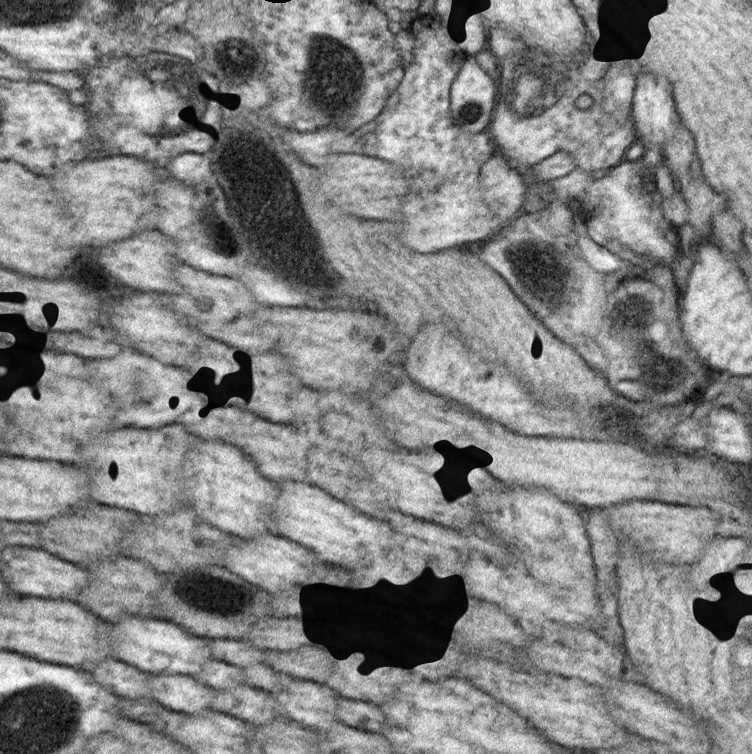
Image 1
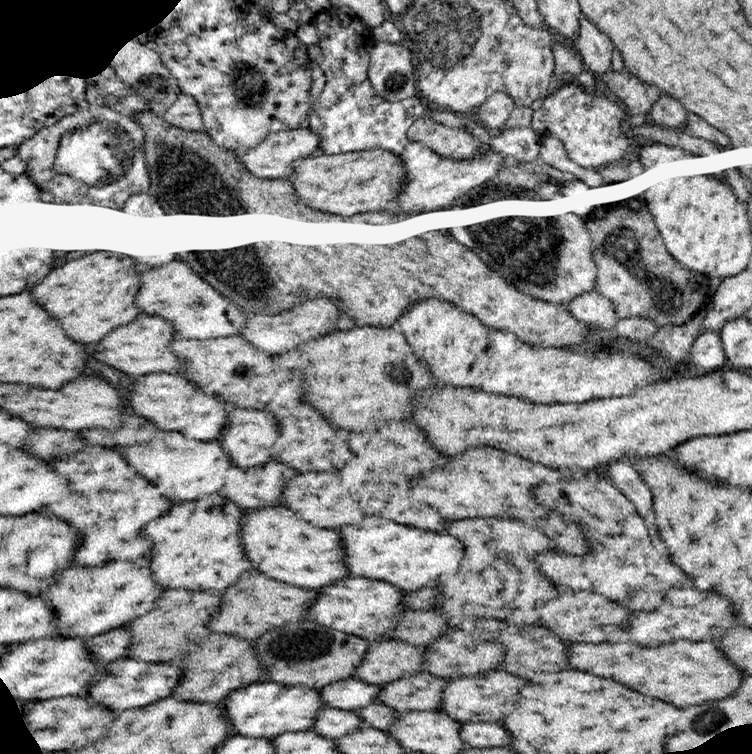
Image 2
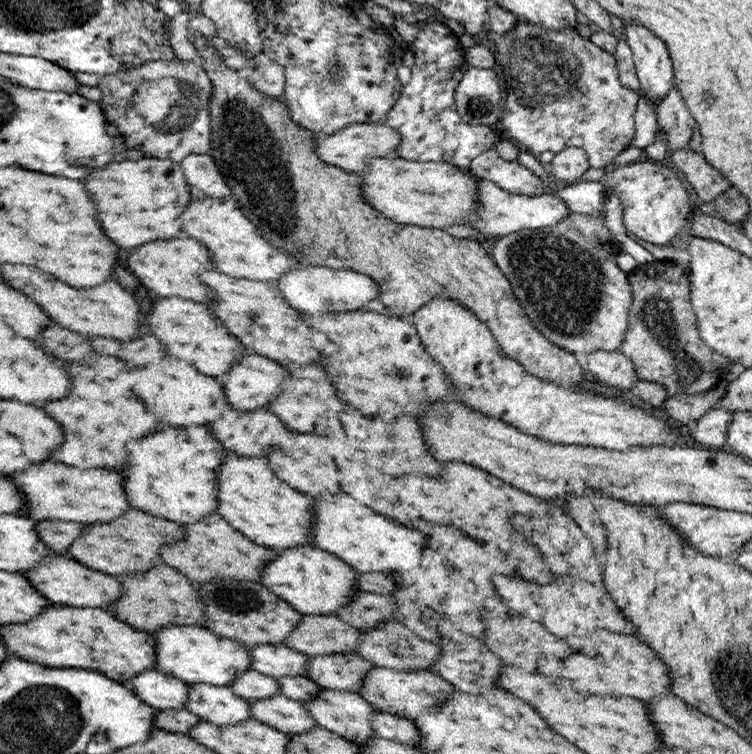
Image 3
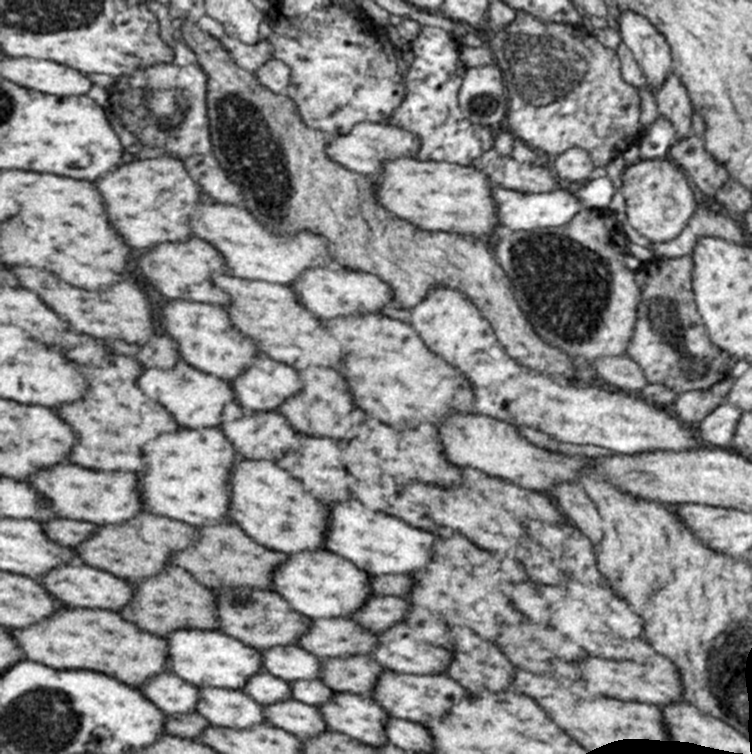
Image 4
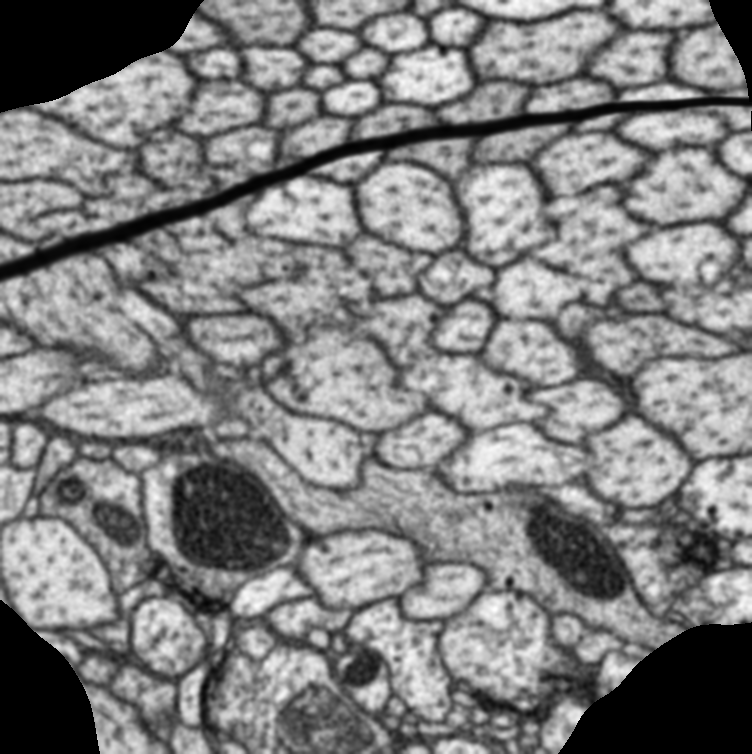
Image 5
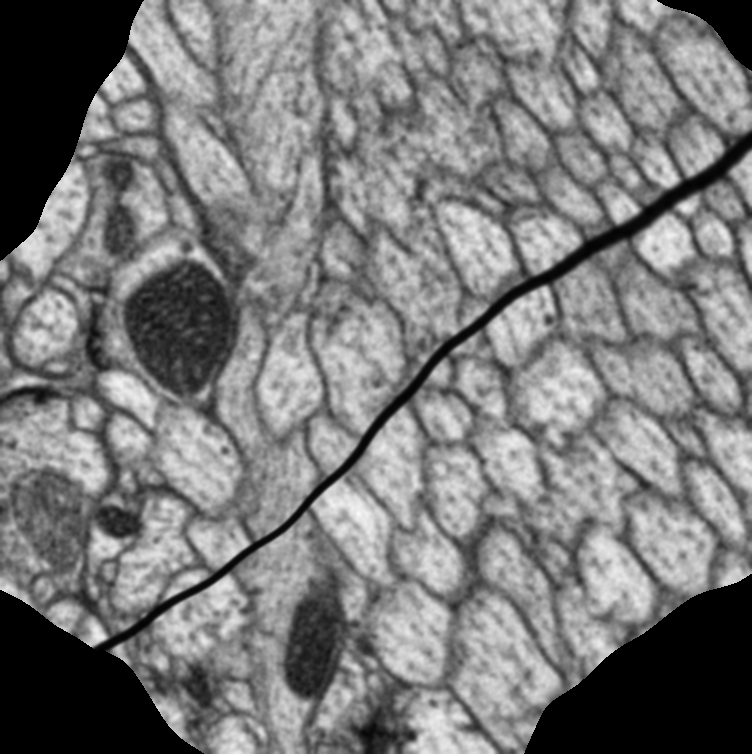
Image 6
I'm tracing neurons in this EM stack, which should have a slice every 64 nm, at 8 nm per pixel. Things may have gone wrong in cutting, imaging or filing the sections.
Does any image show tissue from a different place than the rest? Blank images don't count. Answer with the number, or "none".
none

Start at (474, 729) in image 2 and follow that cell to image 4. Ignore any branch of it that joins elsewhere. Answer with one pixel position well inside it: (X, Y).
(407, 735)

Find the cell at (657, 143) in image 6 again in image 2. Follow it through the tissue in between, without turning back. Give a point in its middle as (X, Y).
(370, 745)

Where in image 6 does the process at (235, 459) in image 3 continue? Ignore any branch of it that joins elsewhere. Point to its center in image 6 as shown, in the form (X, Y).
(518, 308)

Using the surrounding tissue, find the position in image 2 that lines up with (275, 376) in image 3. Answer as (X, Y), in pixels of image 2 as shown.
(281, 425)

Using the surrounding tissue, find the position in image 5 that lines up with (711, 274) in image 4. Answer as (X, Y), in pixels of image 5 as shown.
(93, 581)

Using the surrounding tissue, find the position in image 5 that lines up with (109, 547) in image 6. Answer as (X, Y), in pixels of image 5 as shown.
(378, 693)

